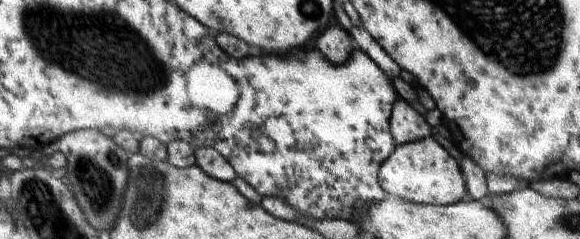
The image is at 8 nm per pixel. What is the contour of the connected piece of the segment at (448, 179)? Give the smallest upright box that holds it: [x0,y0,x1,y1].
[378,136,468,205]

